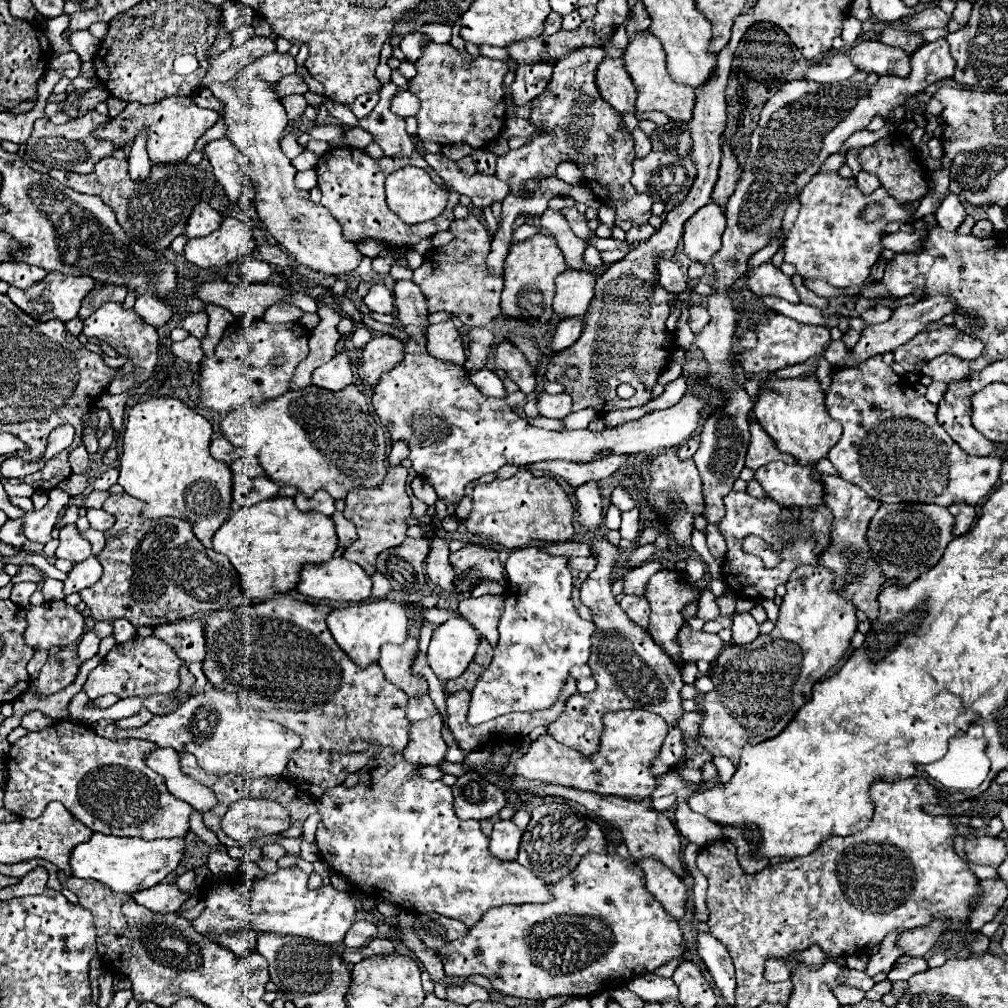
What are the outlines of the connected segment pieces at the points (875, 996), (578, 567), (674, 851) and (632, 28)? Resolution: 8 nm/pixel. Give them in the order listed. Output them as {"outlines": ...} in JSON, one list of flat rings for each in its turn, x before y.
{"outlines":[[[886,979,886,981,882,981,882,983,876,983,870,991,866,991,866,997,868,999,872,999,872,1001,880,1001,882,999,882,995,884,993,888,993,892,989,892,983]],[[570,557,568,567,574,571,592,571,596,567,596,561,592,561,592,557]],[[540,785,540,787,530,787,526,789,528,795,532,797,564,797,570,801,576,801,580,805,584,805,588,811,596,813,598,817,602,817,606,823,610,823,612,827,616,827,622,833,622,839,630,851,630,855,634,859,640,857,656,857,662,859,678,877,686,875,684,865,680,863,680,833,674,827,674,823,660,811,656,811,652,807,652,799,646,797,642,801,630,801,624,797,614,797,614,795,598,795,598,793,590,793,590,791,580,791,574,787,558,787,558,785]],[[640,1,634,7,634,17,630,19,630,23,626,25,626,33,628,33,628,41,632,41,636,37,636,33,642,33,650,27,650,17,644,9,644,5,640,5]]]}

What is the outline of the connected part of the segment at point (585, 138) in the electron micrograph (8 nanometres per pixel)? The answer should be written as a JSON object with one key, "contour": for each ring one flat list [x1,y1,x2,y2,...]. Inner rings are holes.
{"contour":[[598,45,580,47,566,53,556,63,546,91,532,101,530,115,532,123,550,131,532,137,524,147,498,157,496,175,506,181,510,189,516,189,520,181,536,177,536,173,556,173,556,165,560,161,572,161,582,169,586,185,594,191,594,195,616,211,616,227,630,231,636,225,648,223,652,217,652,199,632,189,630,177,634,161,634,139,626,129,620,129,620,113,616,113,596,89,596,65,604,55,604,49]]}

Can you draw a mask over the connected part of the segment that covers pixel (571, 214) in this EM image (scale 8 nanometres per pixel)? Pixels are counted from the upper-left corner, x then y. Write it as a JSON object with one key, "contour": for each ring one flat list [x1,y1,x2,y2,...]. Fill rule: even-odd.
{"contour":[[570,207,570,209,562,209,562,213,564,213,564,217,568,217,568,223,570,223,572,231,576,233,576,237,584,239,586,243,588,243,590,239,594,239,596,233,590,229,588,219,586,219,582,213,578,213,574,207]]}

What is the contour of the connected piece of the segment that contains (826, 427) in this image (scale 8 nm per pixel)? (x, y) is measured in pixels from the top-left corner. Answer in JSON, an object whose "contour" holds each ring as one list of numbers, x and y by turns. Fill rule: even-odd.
{"contour":[[766,373,766,379,760,381,758,395,754,399,754,415,764,431,774,439,776,447,782,453,794,455,802,465,816,463,826,457,828,449,840,439,840,423,828,419,824,407,824,391,814,373,780,379,776,373]]}

